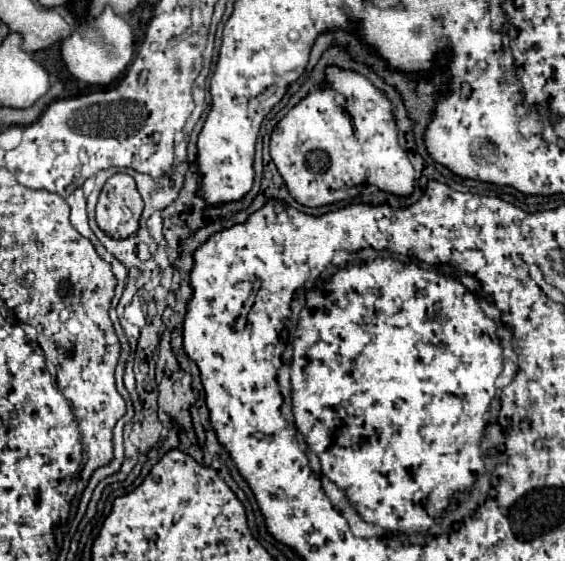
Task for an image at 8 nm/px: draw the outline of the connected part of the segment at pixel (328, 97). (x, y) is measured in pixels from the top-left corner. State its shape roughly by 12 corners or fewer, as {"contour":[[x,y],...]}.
{"contour":[[327,68],[271,136],[307,208],[411,196],[389,100]]}

